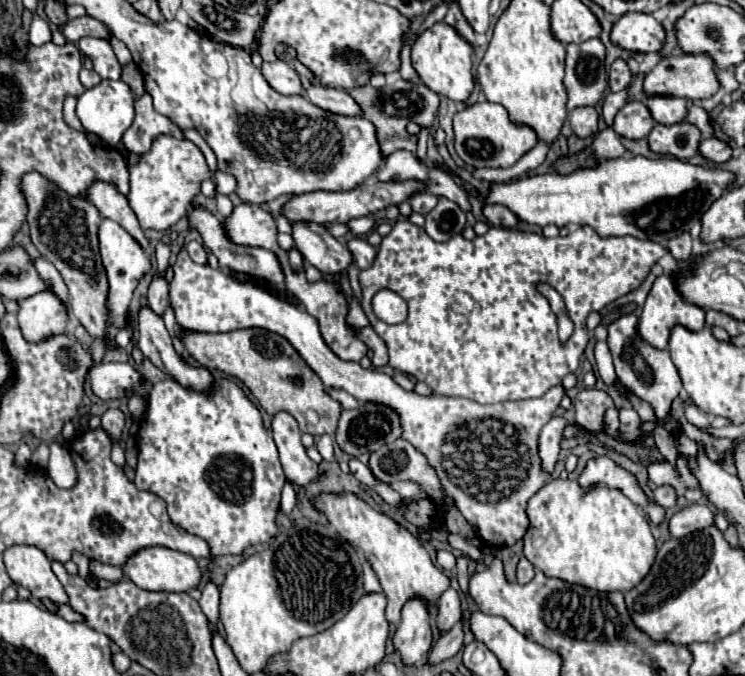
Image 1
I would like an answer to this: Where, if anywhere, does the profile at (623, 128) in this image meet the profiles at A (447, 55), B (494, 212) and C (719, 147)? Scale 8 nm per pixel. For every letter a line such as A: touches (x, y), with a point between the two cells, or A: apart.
A: apart
B: apart
C: apart

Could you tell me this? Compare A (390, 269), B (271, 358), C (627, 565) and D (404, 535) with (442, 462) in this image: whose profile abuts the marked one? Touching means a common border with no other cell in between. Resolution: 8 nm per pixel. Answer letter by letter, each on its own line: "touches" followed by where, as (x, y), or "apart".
A: touches (496, 402)
B: touches (268, 331)
C: touches (526, 506)
D: apart

